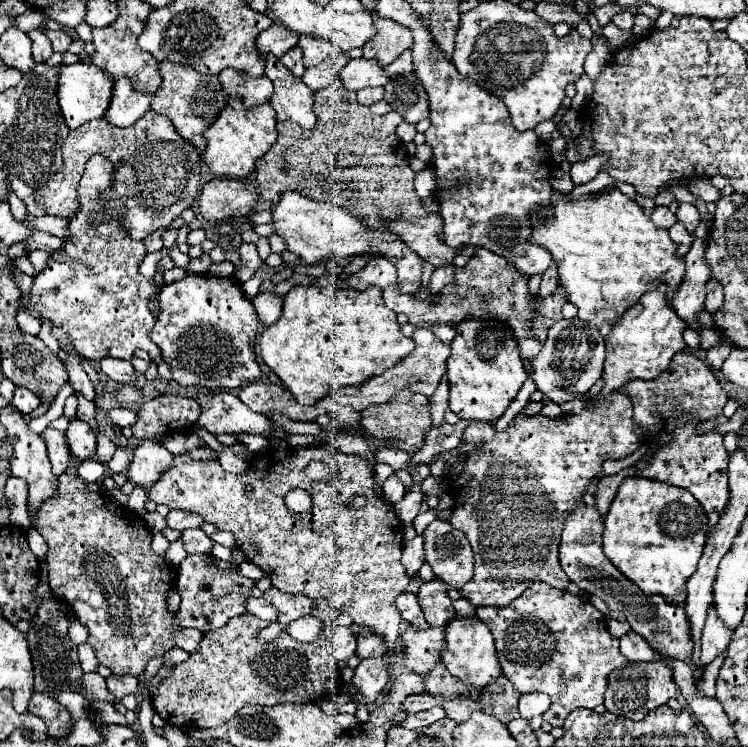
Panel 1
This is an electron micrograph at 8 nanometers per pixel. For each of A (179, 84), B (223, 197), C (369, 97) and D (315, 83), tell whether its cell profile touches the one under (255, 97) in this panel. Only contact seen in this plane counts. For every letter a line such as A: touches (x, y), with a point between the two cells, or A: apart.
A: touches (223, 89)
B: apart
C: apart
D: apart

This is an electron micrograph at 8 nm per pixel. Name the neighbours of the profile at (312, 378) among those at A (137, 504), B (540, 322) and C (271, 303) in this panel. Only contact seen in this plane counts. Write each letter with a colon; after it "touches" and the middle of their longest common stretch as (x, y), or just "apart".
A: apart
B: touches (382, 295)
C: touches (279, 317)

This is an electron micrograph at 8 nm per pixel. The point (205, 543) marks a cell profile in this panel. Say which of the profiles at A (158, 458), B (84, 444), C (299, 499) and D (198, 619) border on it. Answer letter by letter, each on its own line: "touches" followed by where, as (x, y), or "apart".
A: apart
B: apart
C: apart
D: touches (199, 553)

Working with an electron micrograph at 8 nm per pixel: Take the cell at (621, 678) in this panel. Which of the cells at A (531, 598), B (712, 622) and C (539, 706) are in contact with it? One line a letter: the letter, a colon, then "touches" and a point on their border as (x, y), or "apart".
A: touches (607, 679)
B: apart
C: apart

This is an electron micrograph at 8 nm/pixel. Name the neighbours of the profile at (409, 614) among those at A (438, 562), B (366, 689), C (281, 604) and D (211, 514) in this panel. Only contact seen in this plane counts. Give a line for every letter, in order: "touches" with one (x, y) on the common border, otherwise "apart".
A: apart
B: apart
C: apart
D: touches (398, 608)

